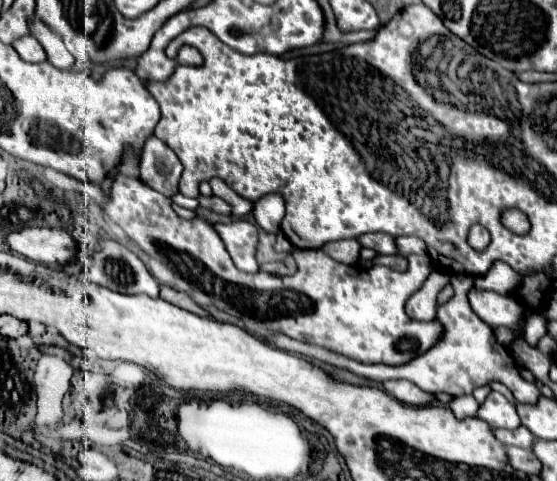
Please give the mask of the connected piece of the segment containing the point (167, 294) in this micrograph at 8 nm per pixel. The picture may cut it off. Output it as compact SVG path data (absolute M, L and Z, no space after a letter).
M162 286L162 288L160 288L160 298L166 300L166 302L170 302L170 304L176 304L176 306L180 306L180 308L184 308L184 310L190 310L190 312L194 312L194 314L198 314L198 316L210 316L210 314L208 314L206 310L202 310L188 294L178 292L178 290L174 290L174 288Z

